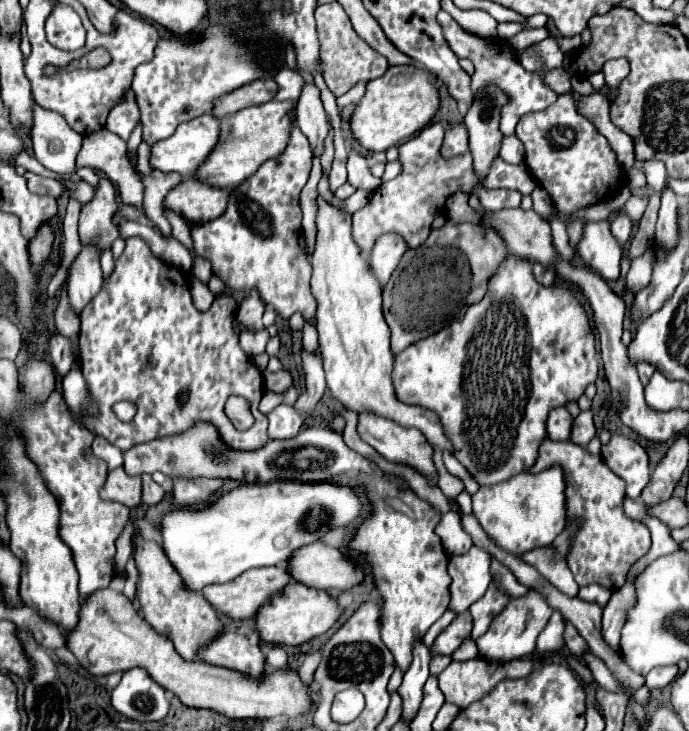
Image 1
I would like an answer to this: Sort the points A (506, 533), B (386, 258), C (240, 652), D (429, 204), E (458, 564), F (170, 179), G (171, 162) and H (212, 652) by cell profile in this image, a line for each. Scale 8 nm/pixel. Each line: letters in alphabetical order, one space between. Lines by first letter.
A
B
C H
D
E
F
G

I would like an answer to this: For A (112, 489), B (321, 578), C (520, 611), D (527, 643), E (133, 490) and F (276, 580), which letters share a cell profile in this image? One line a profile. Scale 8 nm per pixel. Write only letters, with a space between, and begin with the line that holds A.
A E
B
C D
F

